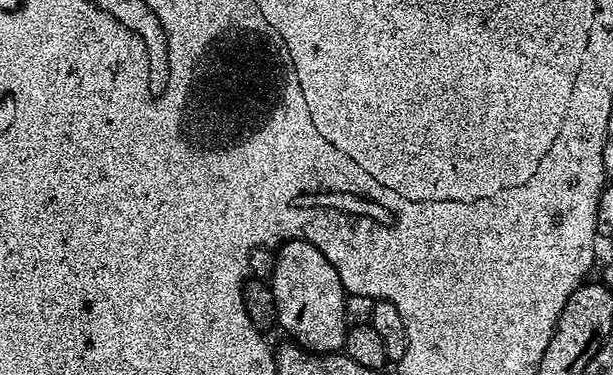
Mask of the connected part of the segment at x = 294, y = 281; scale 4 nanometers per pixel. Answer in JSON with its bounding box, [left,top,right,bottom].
[267,238,345,354]

